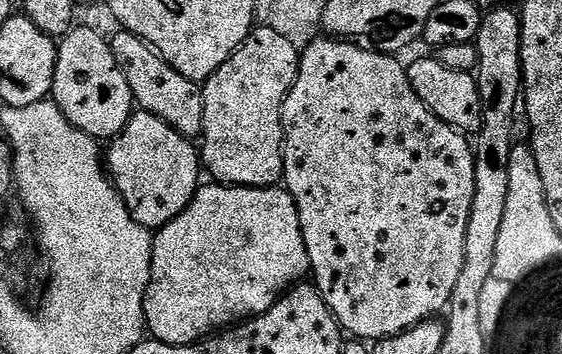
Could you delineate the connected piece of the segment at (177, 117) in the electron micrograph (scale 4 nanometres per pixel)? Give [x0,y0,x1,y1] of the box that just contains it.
[109,29,204,140]

